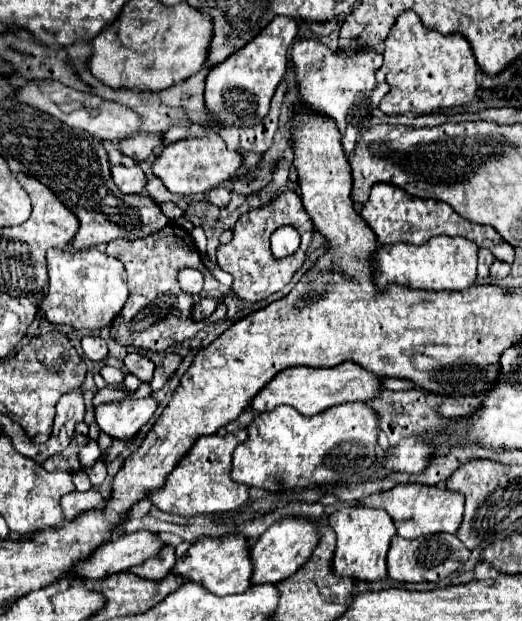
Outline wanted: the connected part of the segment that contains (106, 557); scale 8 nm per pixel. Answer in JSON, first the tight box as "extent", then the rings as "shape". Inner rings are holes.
{"extent":[70,530,166,580],"shape":[[[138,530],[124,536],[114,536],[110,542],[102,544],[90,558],[80,562],[70,576],[100,580],[110,574],[130,570],[136,564],[146,562],[166,546],[158,534],[150,530]]]}

